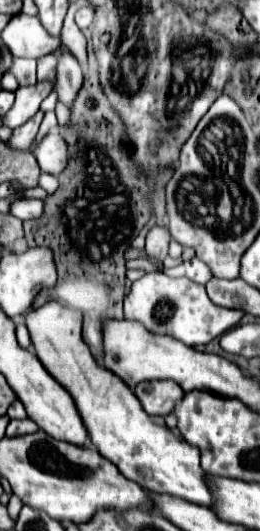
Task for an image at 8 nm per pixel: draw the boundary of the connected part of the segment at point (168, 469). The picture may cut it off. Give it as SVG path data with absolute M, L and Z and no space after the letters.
M49 301L25 315L33 347L43 367L71 393L81 419L91 435L91 443L107 457L127 479L139 483L149 493L173 495L197 505L213 507L215 497L207 485L207 473L199 465L199 449L183 441L169 429L163 417L147 415L135 393L111 371L99 367L81 339L81 313L67 311Z

